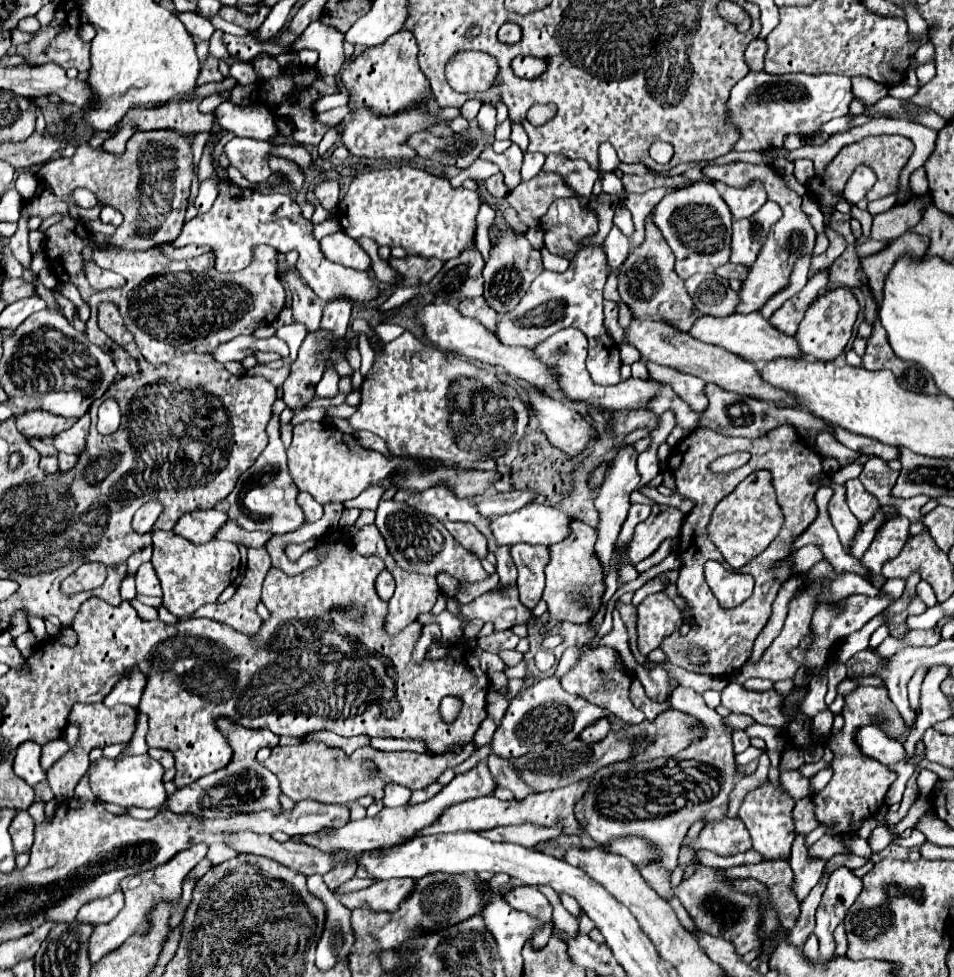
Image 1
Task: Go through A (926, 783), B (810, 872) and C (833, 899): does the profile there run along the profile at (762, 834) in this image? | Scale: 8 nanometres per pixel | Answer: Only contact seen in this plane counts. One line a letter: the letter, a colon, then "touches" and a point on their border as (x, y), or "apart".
A: apart
B: touches (791, 844)
C: apart

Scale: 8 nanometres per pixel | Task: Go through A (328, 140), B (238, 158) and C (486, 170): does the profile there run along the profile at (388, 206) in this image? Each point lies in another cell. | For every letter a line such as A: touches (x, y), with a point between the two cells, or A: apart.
A: apart
B: apart
C: touches (453, 186)

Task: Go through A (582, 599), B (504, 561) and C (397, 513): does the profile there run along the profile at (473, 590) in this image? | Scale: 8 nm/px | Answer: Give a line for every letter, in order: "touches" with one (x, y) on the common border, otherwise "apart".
A: apart
B: touches (497, 578)
C: touches (475, 583)

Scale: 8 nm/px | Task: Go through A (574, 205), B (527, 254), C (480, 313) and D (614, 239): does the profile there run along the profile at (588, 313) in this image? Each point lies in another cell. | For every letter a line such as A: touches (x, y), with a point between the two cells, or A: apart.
A: touches (577, 251)
B: touches (524, 294)
C: touches (497, 324)
D: touches (605, 256)

